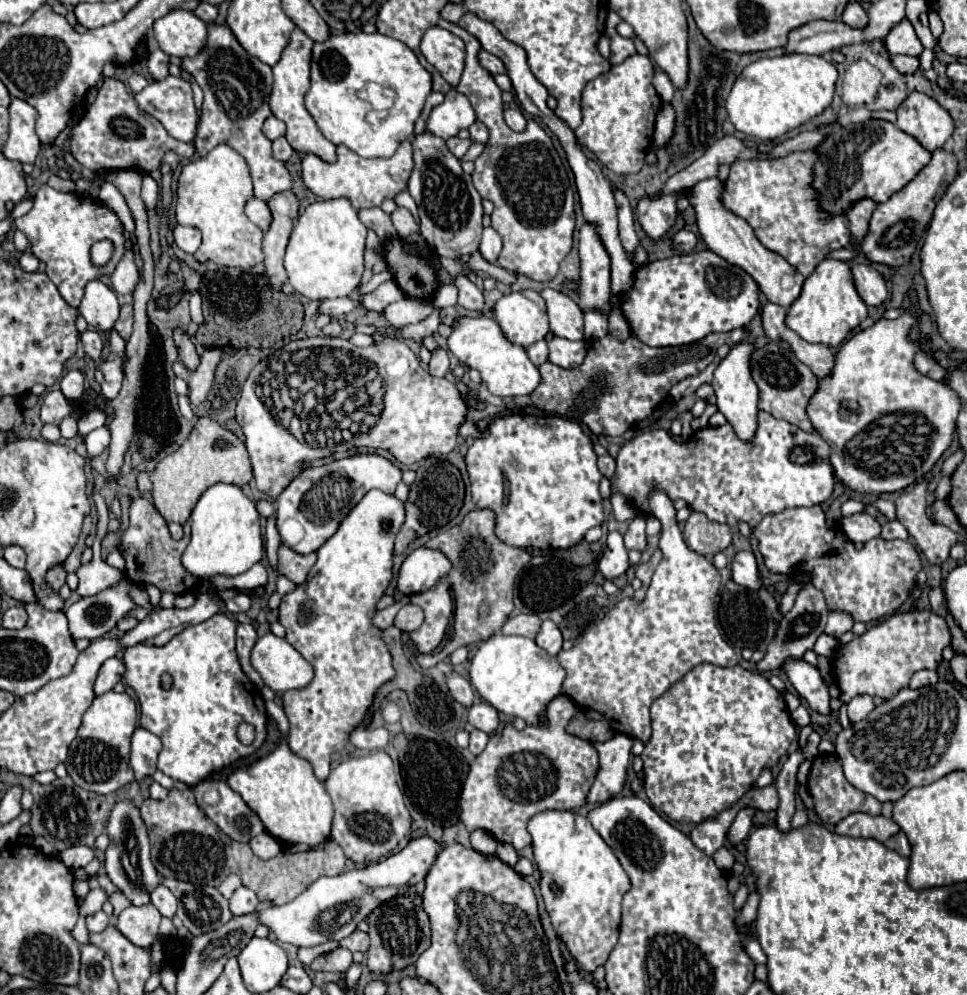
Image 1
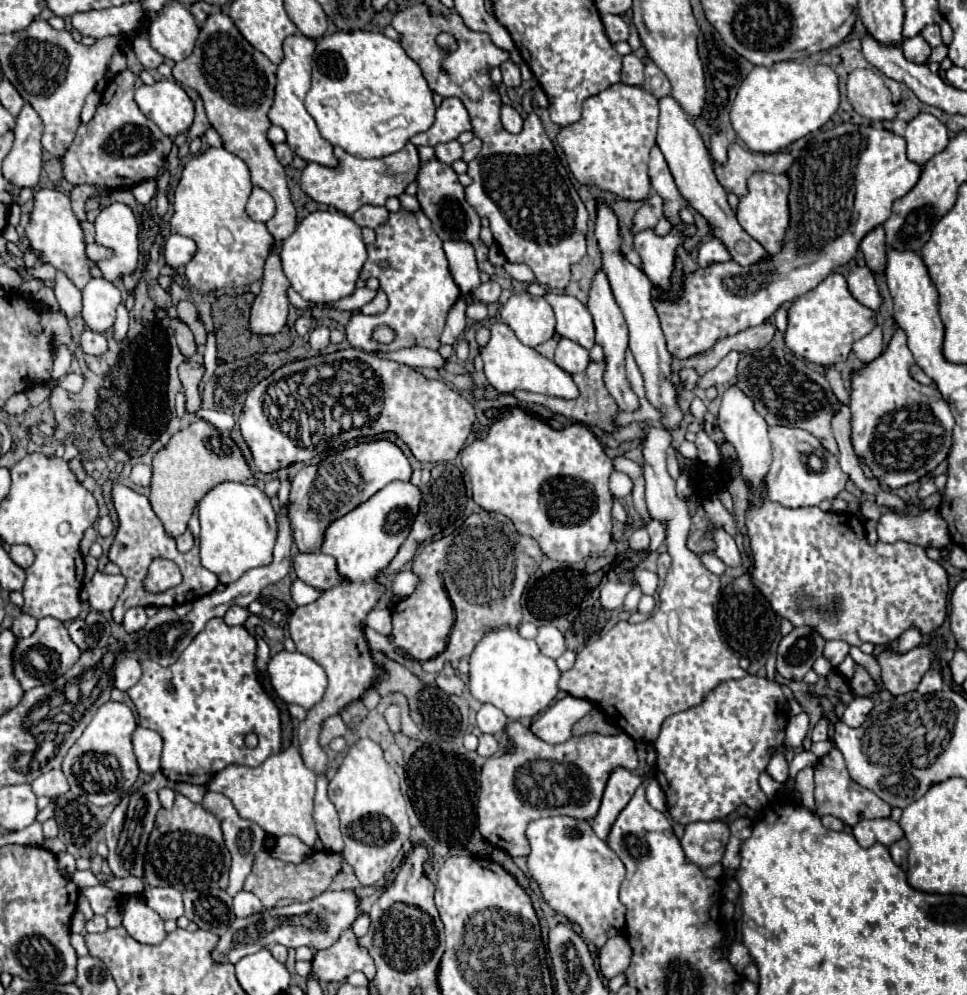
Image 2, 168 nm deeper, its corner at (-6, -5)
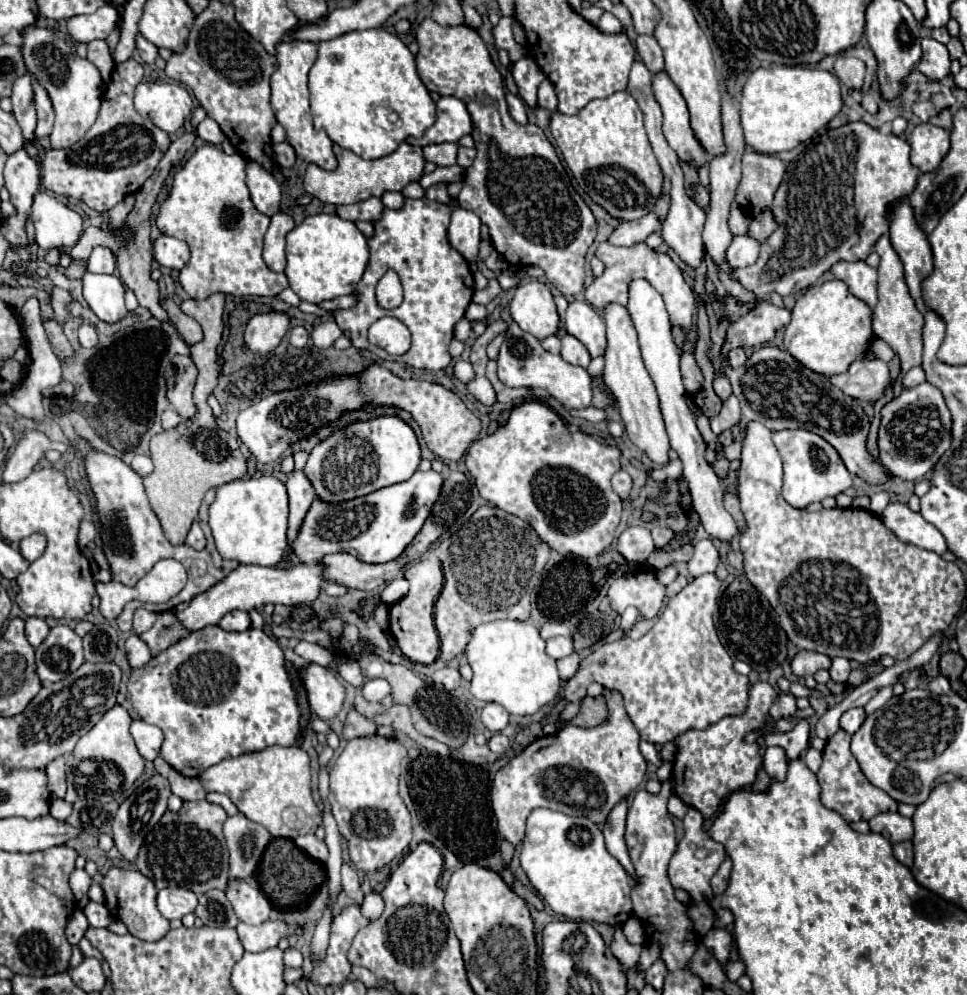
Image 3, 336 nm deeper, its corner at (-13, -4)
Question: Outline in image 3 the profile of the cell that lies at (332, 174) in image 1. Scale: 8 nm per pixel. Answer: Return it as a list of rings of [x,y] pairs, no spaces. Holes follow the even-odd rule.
[[[401,143],[391,155],[385,155],[385,157],[373,159],[373,161],[361,159],[353,151],[343,149],[339,145],[333,145],[333,151],[335,151],[335,157],[339,161],[339,167],[335,171],[325,171],[325,169],[311,163],[307,167],[305,181],[303,181],[305,191],[323,203],[349,205],[349,203],[369,199],[369,197],[381,197],[385,191],[401,191],[407,183],[419,181],[423,175],[425,159],[423,159],[421,147],[415,147],[409,143]]]

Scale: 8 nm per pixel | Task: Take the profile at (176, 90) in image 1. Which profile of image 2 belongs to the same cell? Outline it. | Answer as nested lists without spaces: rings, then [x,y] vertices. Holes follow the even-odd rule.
[[[160,80],[152,86],[140,86],[134,94],[134,100],[138,104],[138,108],[170,138],[176,138],[178,134],[186,134],[194,122],[194,102],[192,98],[186,94],[186,90],[178,84],[178,82],[170,82],[170,80]]]

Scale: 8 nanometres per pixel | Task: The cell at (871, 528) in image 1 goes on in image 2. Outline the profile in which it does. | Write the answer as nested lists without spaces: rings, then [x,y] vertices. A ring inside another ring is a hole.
[[[924,510],[920,514],[884,512],[878,522],[878,538],[882,542],[910,542],[922,548],[948,546],[948,524],[940,518],[938,510]]]

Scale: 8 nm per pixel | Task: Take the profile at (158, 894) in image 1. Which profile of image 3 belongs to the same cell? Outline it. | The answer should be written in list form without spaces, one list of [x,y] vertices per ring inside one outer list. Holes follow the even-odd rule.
[[[175,887],[175,889],[161,889],[157,895],[159,911],[165,919],[181,919],[187,913],[193,913],[197,907],[197,895],[189,889]]]

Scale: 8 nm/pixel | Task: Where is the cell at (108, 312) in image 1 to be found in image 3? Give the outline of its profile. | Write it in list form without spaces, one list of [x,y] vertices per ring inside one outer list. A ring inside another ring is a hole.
[[[85,271],[82,277],[83,297],[93,313],[105,323],[117,323],[127,315],[123,293],[125,285],[115,275],[95,275]]]

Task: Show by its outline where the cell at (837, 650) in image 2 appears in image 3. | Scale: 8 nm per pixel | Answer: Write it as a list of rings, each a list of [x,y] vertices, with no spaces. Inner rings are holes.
[[[843,657],[833,659],[833,665],[831,665],[831,669],[829,669],[831,681],[845,685],[847,679],[849,679],[849,673],[851,673],[851,663],[849,663],[847,659],[843,659]]]

